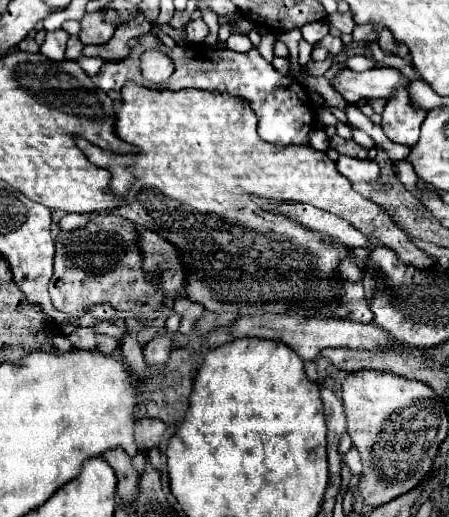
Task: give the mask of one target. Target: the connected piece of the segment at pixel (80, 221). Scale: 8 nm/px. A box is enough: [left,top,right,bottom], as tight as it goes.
[59,214,87,230]

